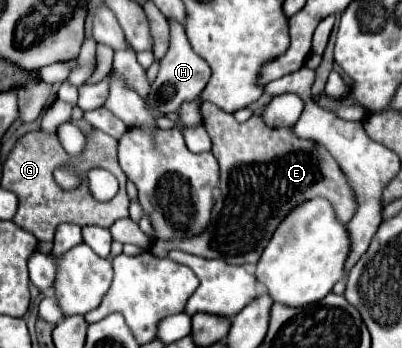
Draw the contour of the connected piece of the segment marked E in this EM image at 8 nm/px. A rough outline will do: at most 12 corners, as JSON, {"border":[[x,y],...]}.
{"border":[[258,115],[202,119],[222,195],[206,233],[154,241],[230,265],[256,263],[294,205],[358,203],[324,145]]}

